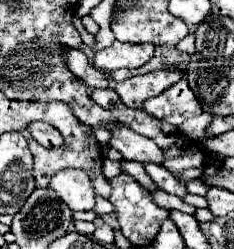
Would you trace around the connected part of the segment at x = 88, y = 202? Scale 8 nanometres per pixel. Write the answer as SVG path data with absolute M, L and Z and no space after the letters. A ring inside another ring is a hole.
M77 168L55 172L49 180L49 188L53 188L71 210L93 210L95 206L93 182L85 172Z

